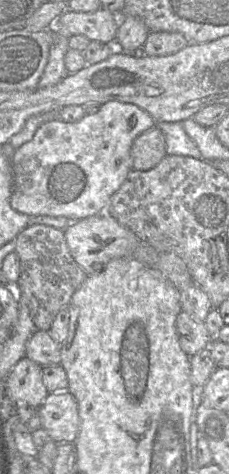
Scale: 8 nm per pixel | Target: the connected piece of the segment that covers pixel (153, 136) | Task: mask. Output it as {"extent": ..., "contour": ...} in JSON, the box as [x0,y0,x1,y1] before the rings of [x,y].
{"extent":[131,125,167,170],"contour":[[[157,125],[140,134],[131,147],[133,170],[154,168],[167,155],[165,137]]]}

